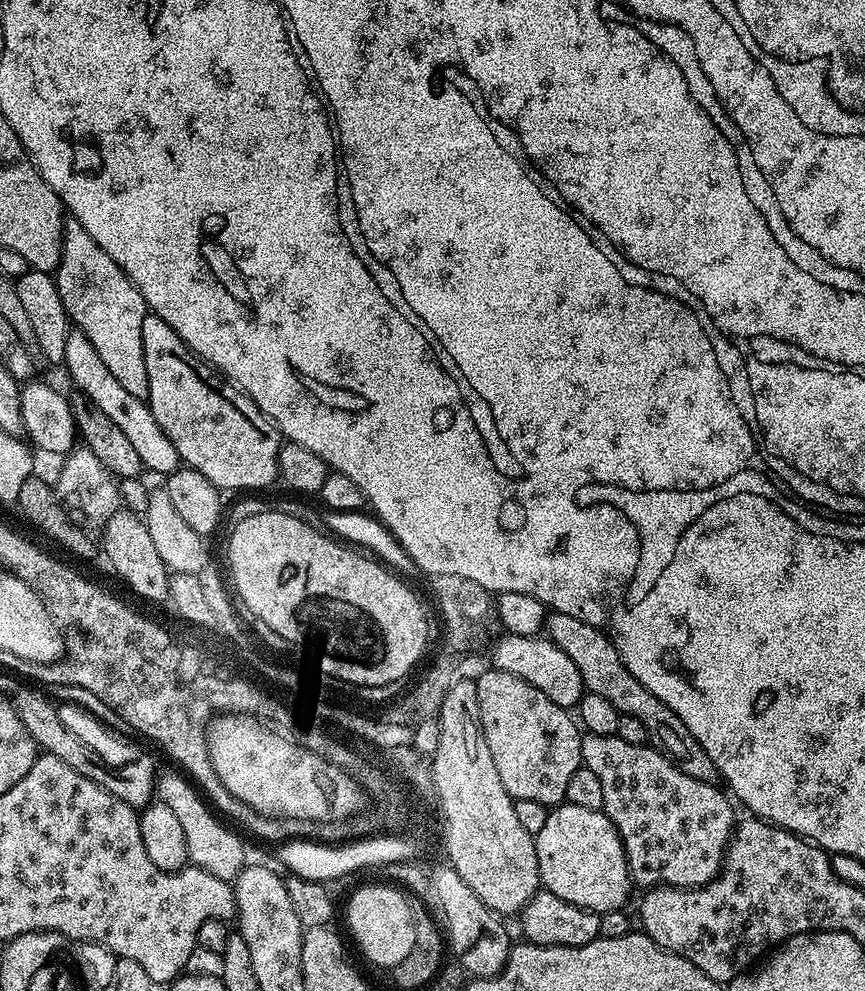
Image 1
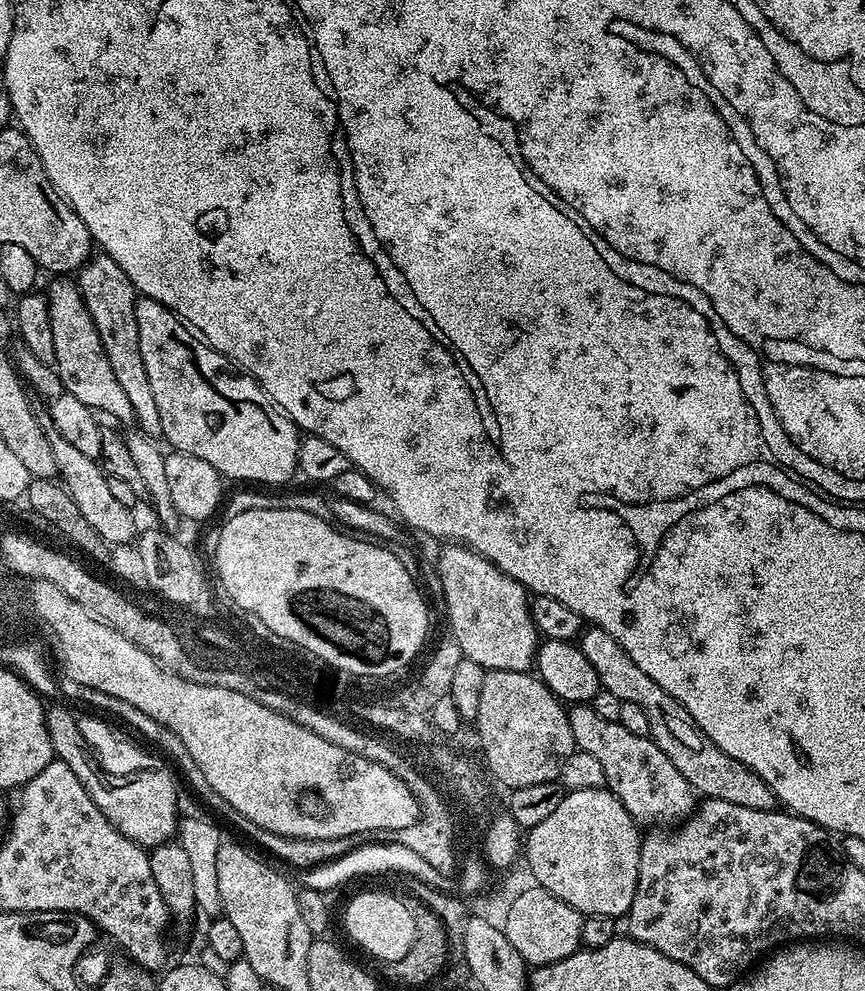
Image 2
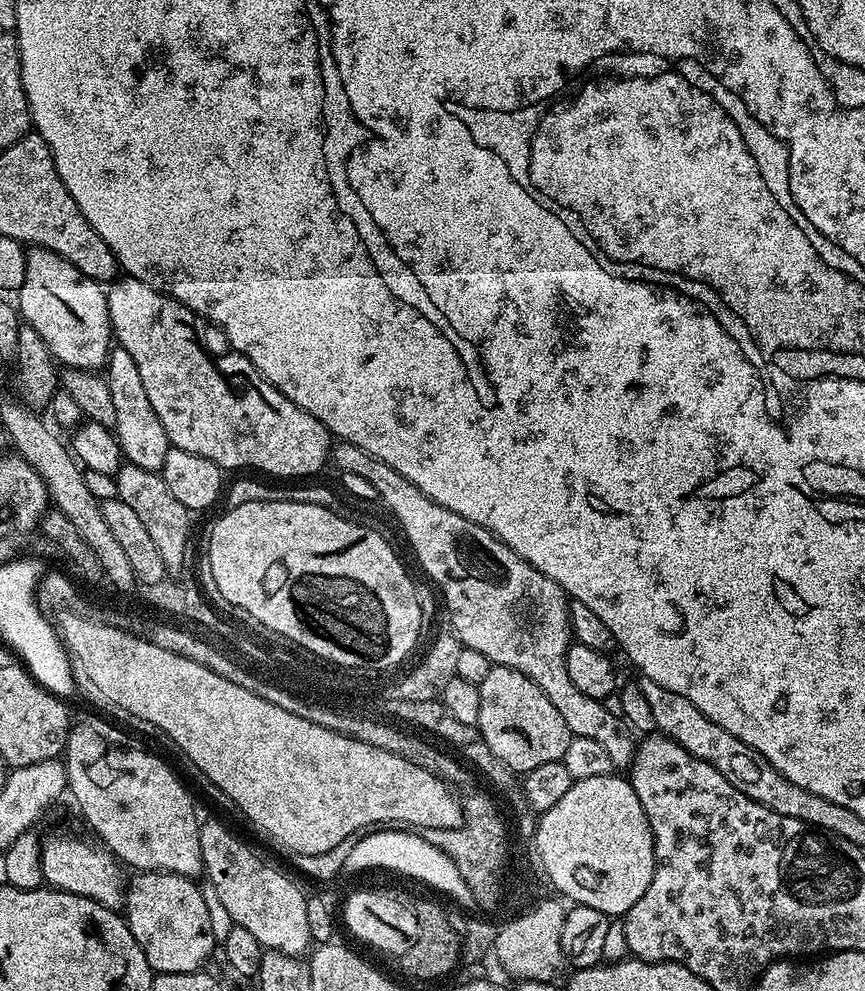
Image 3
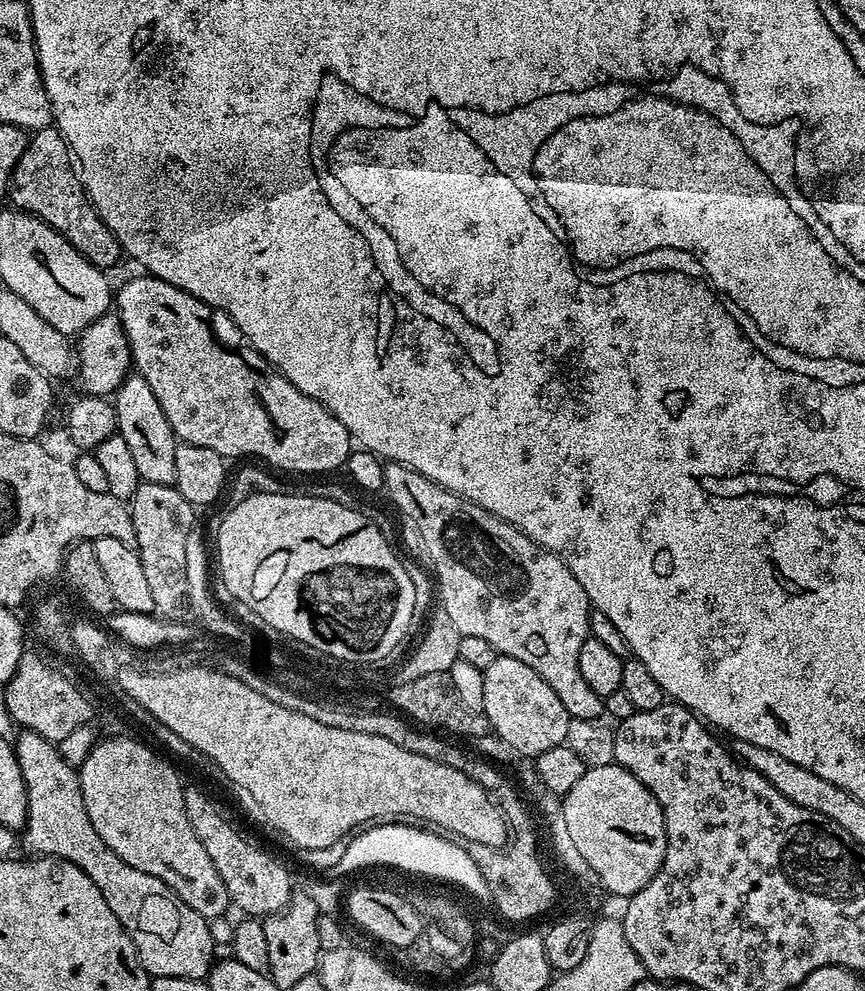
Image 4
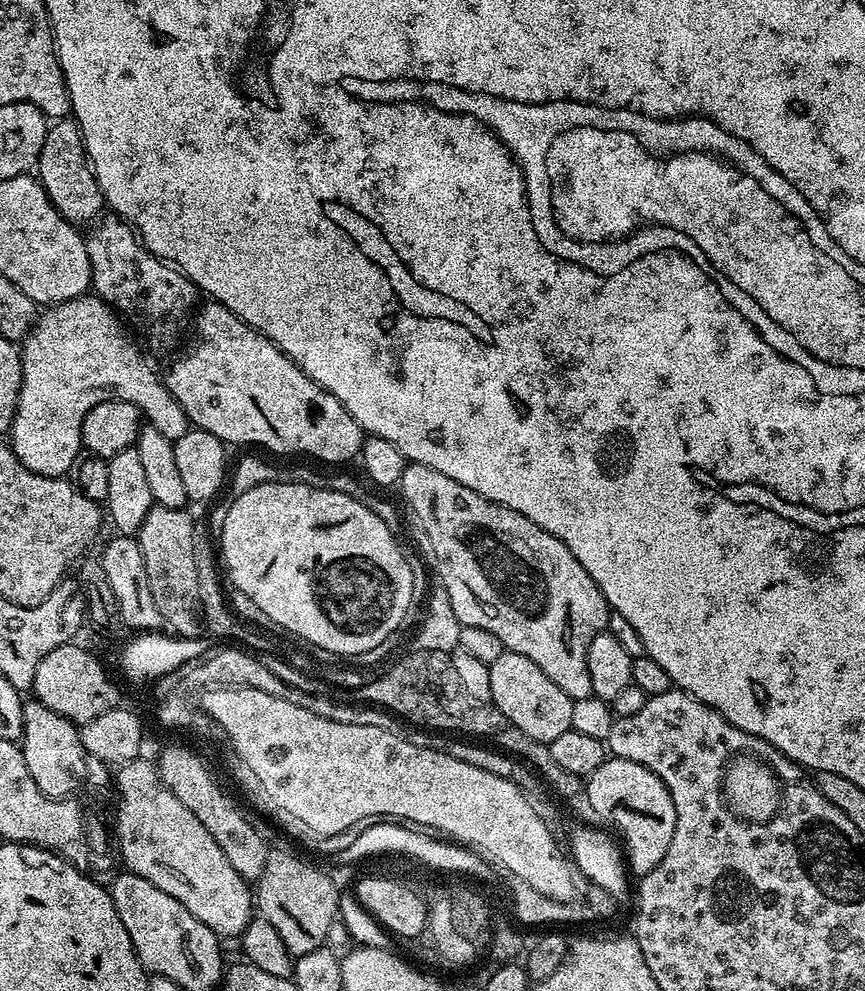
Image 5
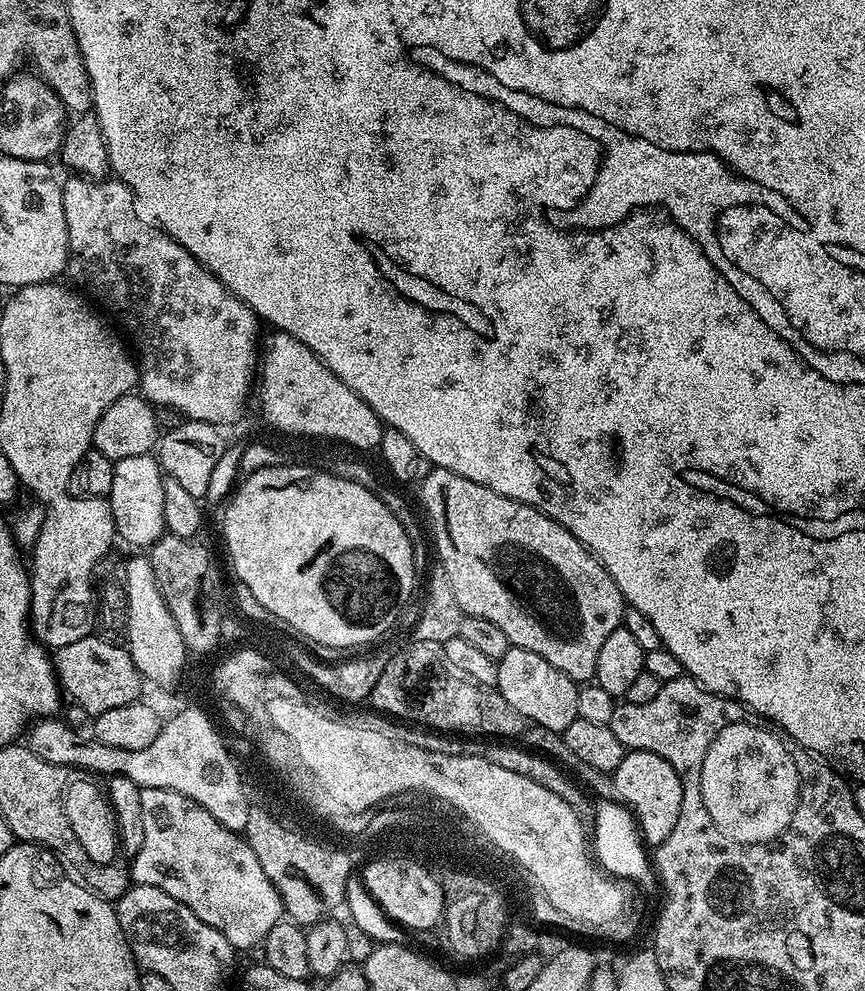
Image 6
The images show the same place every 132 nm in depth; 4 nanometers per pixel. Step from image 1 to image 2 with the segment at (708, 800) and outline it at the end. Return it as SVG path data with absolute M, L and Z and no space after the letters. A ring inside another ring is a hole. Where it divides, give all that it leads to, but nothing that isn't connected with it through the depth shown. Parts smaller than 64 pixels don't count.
M588 704L569 707L567 714L570 734L574 734L577 749L591 754L602 765L608 791L616 795L622 806L626 806L637 825L675 825L691 817L698 804L697 793L686 782L686 778L678 774L674 762L670 762L670 758L666 758L666 754L658 750L651 738L630 734L630 730L626 730L626 726L622 726L617 720L606 722L606 718L599 716Z

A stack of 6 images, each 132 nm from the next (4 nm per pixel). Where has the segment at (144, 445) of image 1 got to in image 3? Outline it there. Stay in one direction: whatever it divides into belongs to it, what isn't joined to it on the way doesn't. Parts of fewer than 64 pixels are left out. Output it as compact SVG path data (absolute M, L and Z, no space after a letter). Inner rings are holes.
M33 247L27 253L26 278L18 293L18 311L23 323L32 328L42 338L53 361L64 368L74 368L78 372L96 372L108 362L108 353L114 344L112 323L108 313L108 297L101 281L86 278L66 258L45 248Z

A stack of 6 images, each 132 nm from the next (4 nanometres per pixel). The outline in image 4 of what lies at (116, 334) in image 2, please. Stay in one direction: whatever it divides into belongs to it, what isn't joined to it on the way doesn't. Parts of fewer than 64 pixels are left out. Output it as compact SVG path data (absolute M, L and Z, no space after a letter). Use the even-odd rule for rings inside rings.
M139 374L128 375L120 383L119 390L114 393L114 403L117 433L130 449L141 481L145 484L175 485L174 450L178 441L170 422L166 422L166 414L162 414L162 406L158 406L158 398L154 398L154 390L150 390L146 378Z

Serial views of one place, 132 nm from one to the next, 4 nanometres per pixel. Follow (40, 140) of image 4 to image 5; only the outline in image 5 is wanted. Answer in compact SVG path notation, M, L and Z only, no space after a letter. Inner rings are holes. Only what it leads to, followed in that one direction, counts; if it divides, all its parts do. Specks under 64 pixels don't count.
M75 119L57 120L49 127L34 172L62 218L84 226L87 220L95 221L105 211L104 195L94 178L88 155L84 153L84 139Z

